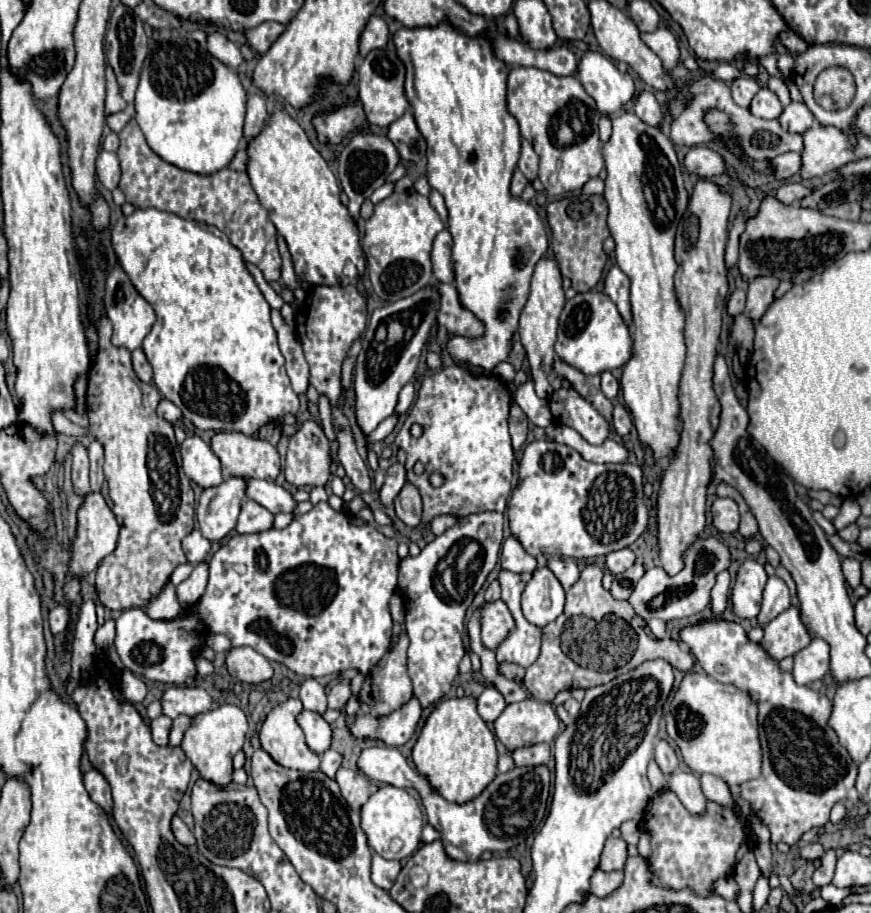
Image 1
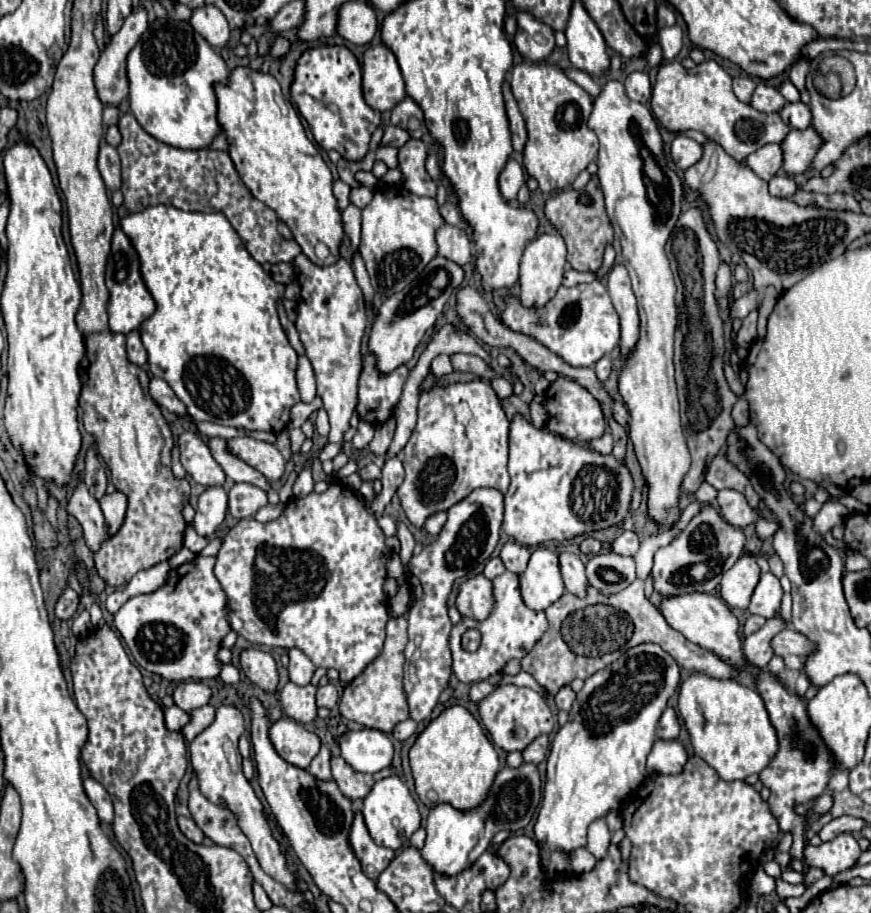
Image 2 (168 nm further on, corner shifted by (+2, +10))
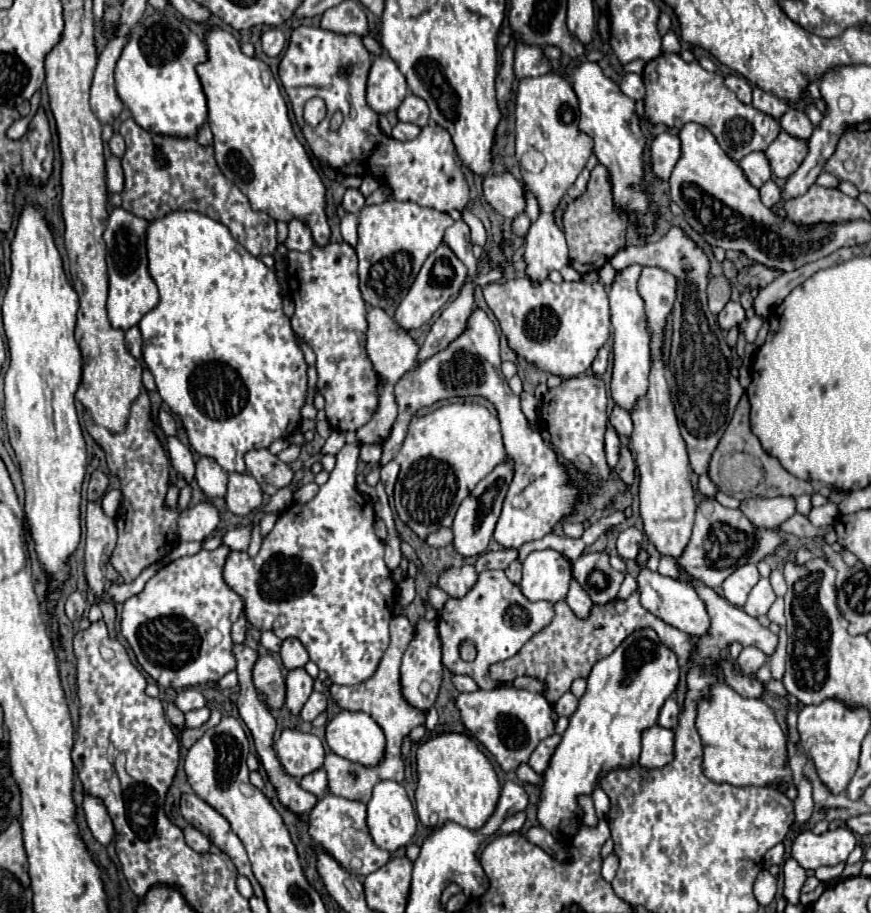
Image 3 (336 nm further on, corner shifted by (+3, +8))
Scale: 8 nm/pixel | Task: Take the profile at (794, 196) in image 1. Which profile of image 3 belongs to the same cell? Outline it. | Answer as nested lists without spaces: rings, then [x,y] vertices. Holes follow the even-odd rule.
[[[767,181],[767,183],[759,189],[759,193],[761,193],[761,201],[763,201],[767,207],[773,207],[775,203],[781,201],[783,189],[781,189],[775,181]]]

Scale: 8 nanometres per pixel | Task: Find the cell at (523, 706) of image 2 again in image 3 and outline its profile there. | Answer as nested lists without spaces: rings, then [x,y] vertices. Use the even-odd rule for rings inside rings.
[[[497,687],[491,691],[479,689],[475,693],[461,693],[457,697],[457,707],[461,711],[463,725],[489,749],[503,771],[515,771],[517,765],[529,759],[541,739],[555,733],[547,699],[529,689]]]

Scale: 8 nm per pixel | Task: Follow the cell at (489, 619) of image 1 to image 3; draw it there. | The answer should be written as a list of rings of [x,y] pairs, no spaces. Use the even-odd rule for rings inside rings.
[[[463,565],[461,569],[449,569],[441,579],[439,587],[455,599],[465,597],[477,583],[477,571],[475,565]]]

